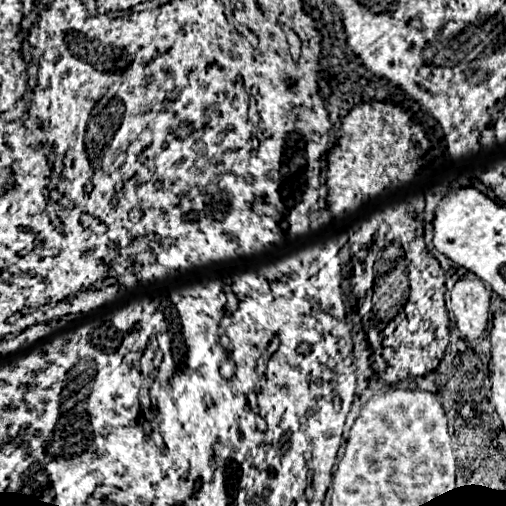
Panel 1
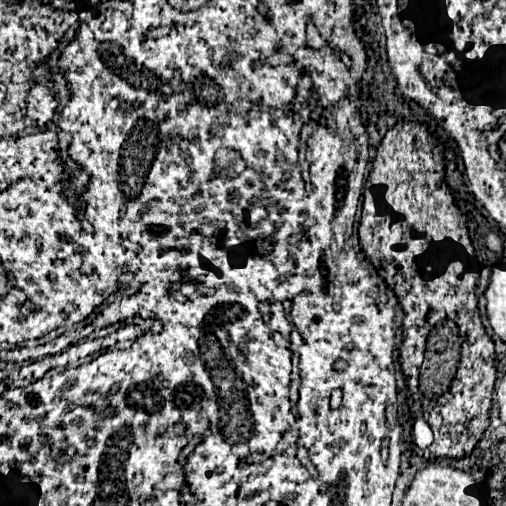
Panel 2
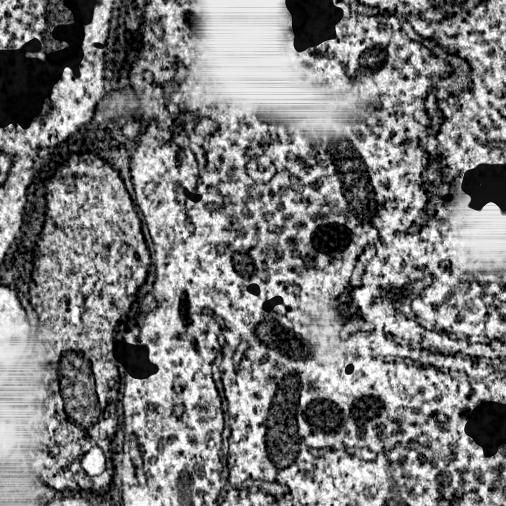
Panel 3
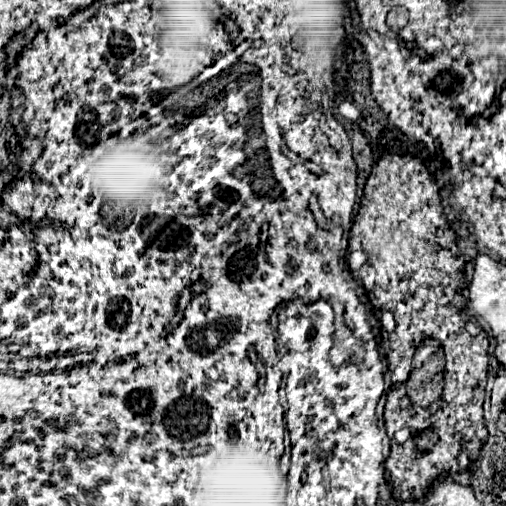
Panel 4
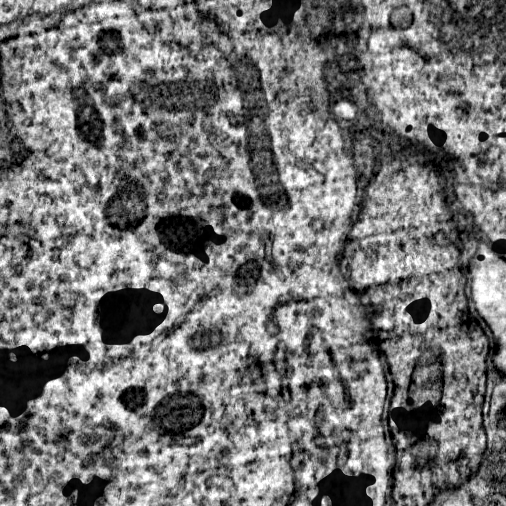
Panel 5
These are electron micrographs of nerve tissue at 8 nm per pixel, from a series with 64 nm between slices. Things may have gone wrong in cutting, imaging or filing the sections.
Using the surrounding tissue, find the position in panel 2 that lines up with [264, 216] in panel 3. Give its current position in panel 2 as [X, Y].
[229, 213]

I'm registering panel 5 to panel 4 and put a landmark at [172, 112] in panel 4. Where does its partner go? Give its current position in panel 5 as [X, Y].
[174, 109]

